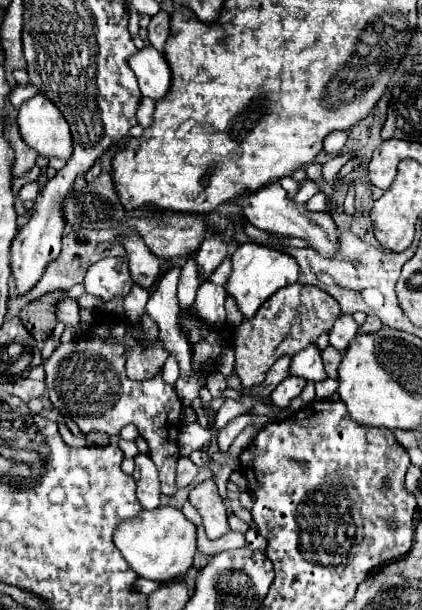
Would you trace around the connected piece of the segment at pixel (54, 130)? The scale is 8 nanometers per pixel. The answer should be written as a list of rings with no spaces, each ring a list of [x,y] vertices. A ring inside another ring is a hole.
[[[37,94],[21,104],[17,124],[23,140],[35,152],[47,158],[71,158],[73,140],[69,124],[59,108],[55,108],[55,104],[51,104],[51,100],[47,100],[43,94]]]

